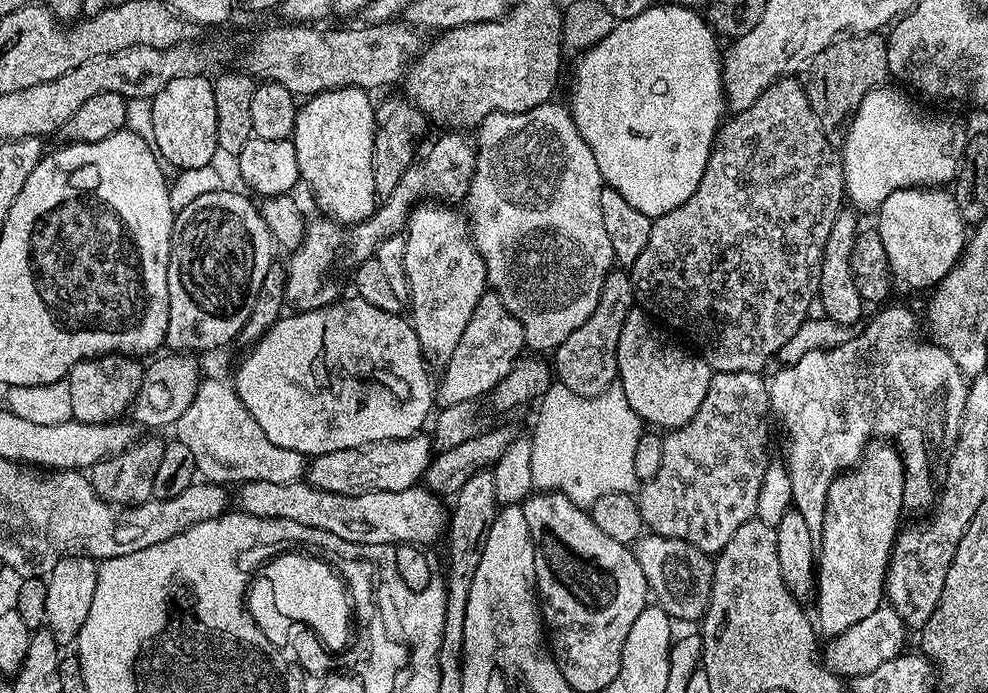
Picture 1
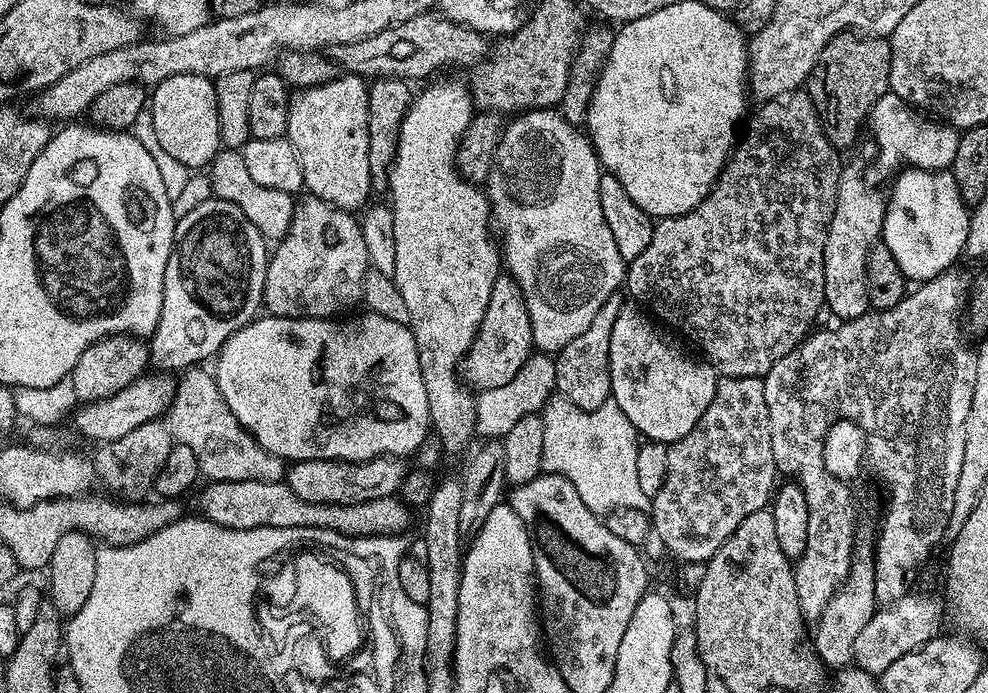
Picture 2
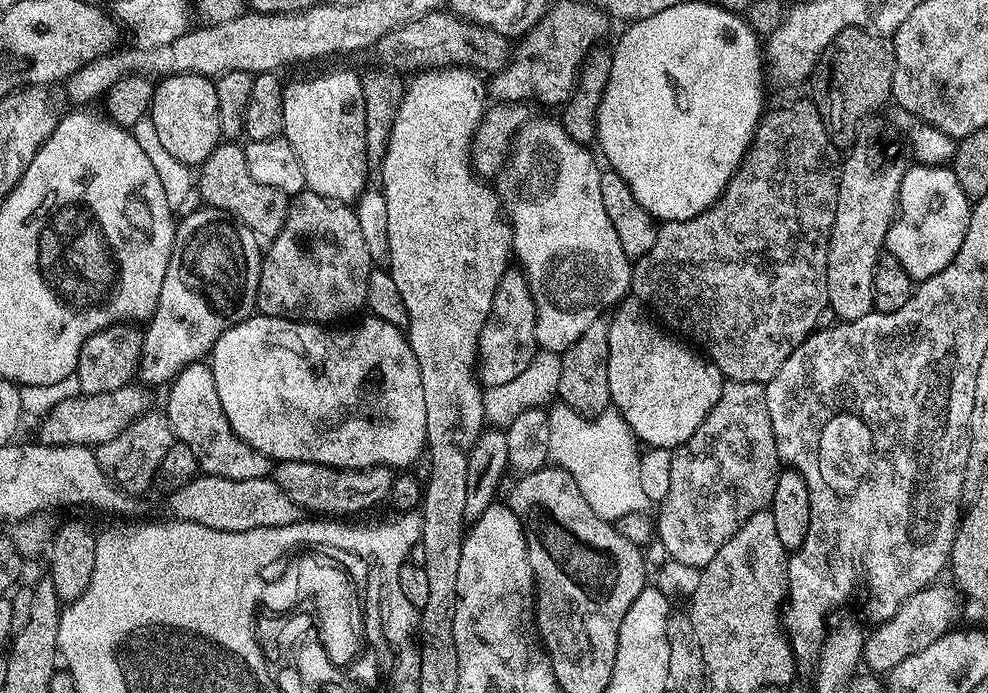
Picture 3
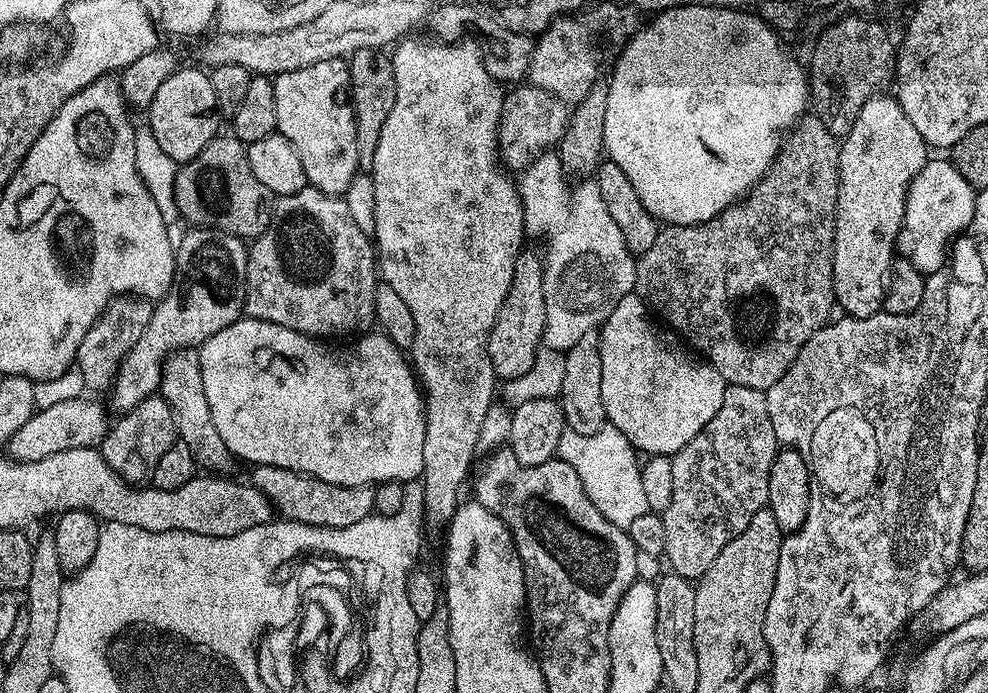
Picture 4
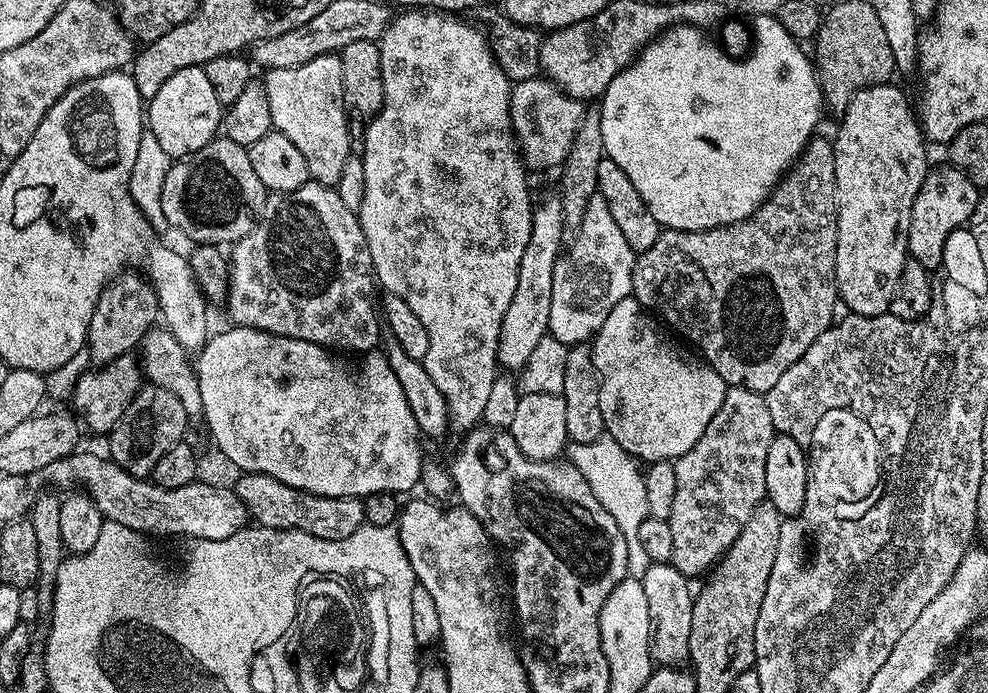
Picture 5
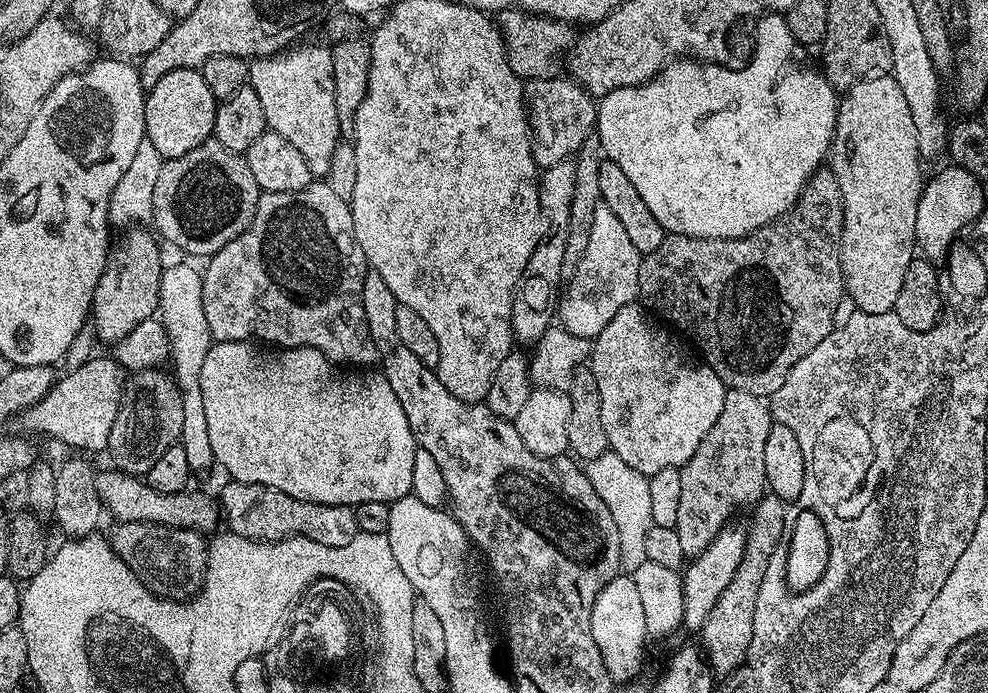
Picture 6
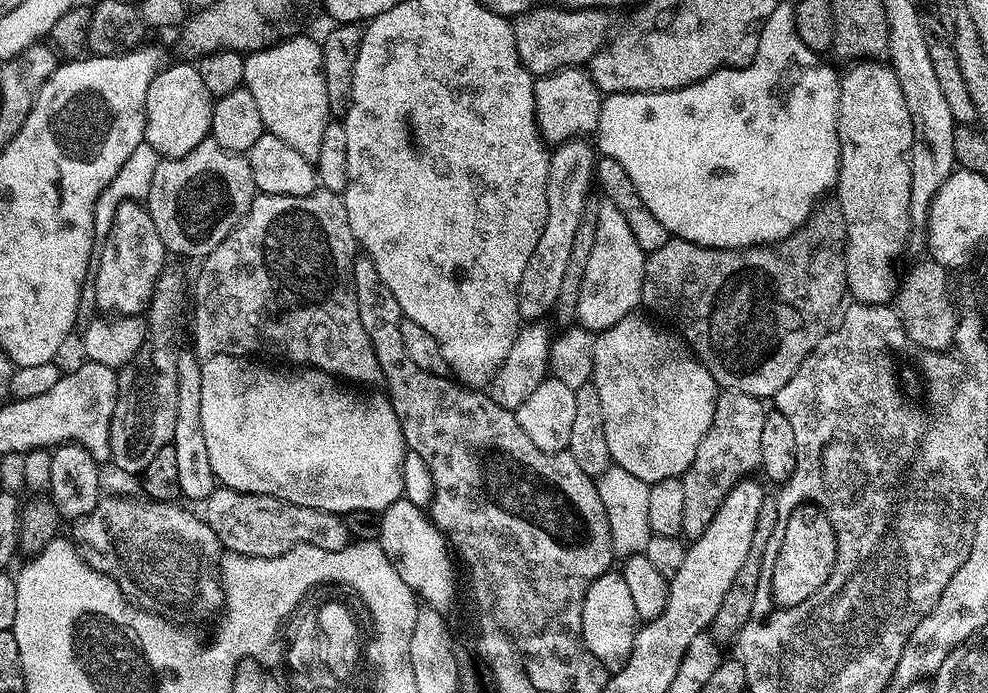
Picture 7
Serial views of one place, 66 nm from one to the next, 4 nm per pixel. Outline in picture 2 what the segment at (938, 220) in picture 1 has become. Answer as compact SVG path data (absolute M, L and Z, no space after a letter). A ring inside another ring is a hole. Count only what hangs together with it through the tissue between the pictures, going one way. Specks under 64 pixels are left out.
M909 167L896 178L892 193L886 196L882 242L890 254L894 254L894 262L898 262L898 270L902 270L905 280L932 280L949 271L955 265L952 263L964 252L968 237L969 205L958 194L951 171L927 172Z

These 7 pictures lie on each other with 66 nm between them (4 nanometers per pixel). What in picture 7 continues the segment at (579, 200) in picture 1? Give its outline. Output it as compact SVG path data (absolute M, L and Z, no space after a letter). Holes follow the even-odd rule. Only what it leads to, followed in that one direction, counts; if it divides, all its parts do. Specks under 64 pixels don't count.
M607 198L600 200L598 210L597 238L594 240L594 250L587 259L585 277L582 278L581 294L578 299L576 319L579 327L587 328L593 334L605 332L614 322L622 322L622 318L633 315L641 307L642 282L644 281L644 261L646 254L638 241L634 239L634 233L626 223L626 217L620 213L618 206Z

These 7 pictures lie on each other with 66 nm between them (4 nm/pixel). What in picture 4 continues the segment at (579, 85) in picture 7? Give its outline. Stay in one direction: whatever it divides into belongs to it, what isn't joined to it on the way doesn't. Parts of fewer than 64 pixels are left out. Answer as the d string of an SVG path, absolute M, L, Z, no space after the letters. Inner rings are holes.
M530 83L505 91L498 130L500 159L503 167L519 174L537 156L555 149L569 124L569 113L569 105L563 104L554 94L535 88Z

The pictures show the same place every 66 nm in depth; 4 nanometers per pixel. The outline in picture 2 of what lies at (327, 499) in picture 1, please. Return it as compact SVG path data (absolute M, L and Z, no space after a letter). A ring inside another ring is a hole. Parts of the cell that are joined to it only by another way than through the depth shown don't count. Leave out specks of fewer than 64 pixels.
M213 480L205 485L200 496L199 515L223 528L325 528L344 536L394 536L405 531L403 528L411 522L413 515L409 505L396 496L382 496L357 504L311 504L298 498L287 482L279 480Z

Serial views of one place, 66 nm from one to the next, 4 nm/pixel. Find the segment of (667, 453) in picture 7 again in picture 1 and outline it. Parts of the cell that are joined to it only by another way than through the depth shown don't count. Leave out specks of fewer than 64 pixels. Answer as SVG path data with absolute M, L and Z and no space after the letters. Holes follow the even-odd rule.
M634 310L622 326L616 355L618 387L626 394L626 402L630 402L645 425L663 430L681 428L694 418L702 398L706 398L706 390L710 390L713 373L703 355L687 352L667 334L647 311Z

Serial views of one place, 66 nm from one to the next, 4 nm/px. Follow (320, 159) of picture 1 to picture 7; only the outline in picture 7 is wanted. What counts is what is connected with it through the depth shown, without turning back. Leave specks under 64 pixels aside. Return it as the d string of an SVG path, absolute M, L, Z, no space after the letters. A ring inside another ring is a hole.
M308 34L292 36L270 48L247 53L244 65L243 87L254 94L254 103L262 114L265 129L282 138L286 146L294 146L302 158L314 162L322 150L322 136L326 134L332 116L330 98L326 94L321 41L311 40Z

